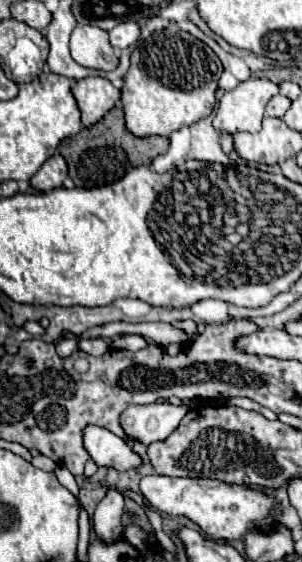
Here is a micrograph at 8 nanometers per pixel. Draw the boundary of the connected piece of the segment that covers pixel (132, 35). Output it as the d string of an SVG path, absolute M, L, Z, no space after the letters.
M120 22L114 30L110 30L110 42L116 48L128 48L132 46L140 36L140 24L138 22Z

